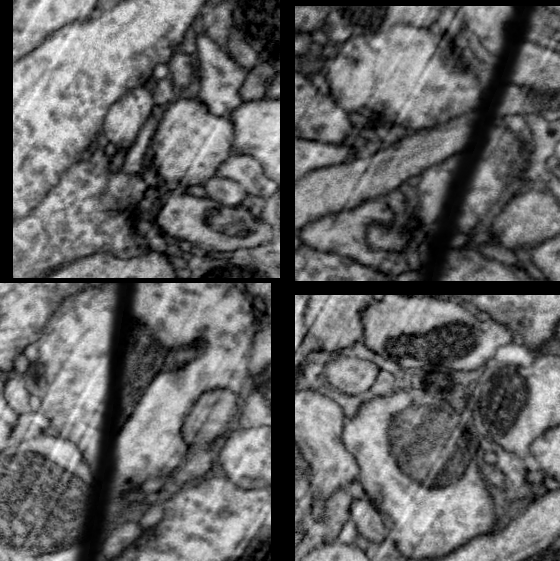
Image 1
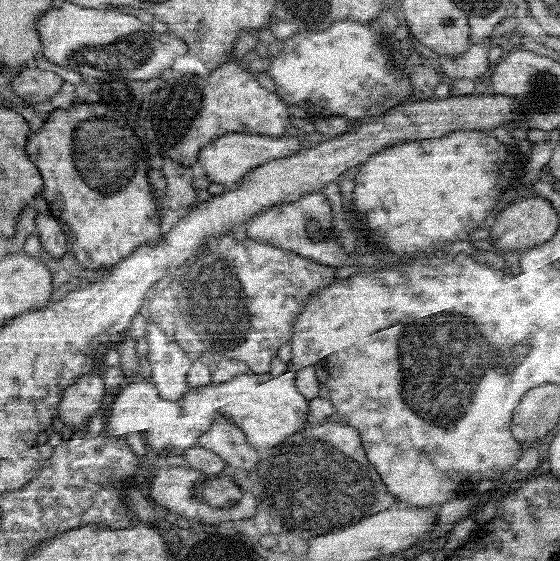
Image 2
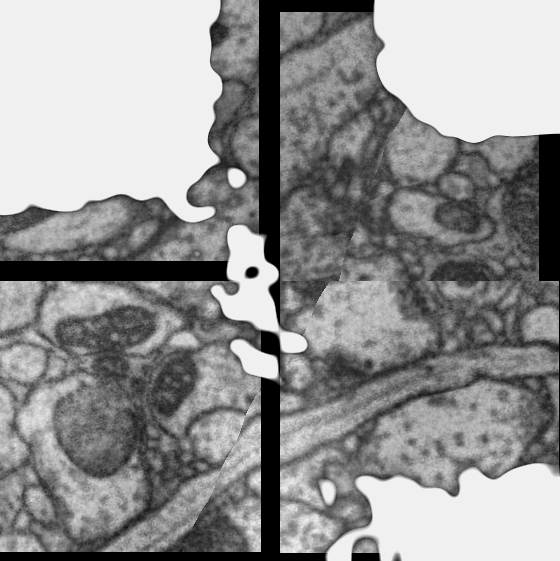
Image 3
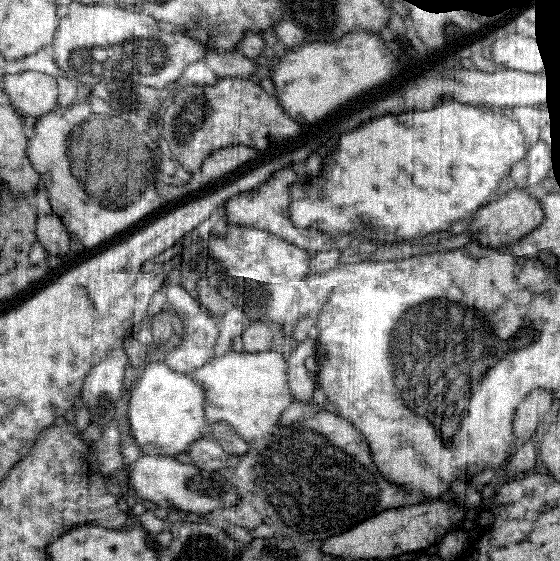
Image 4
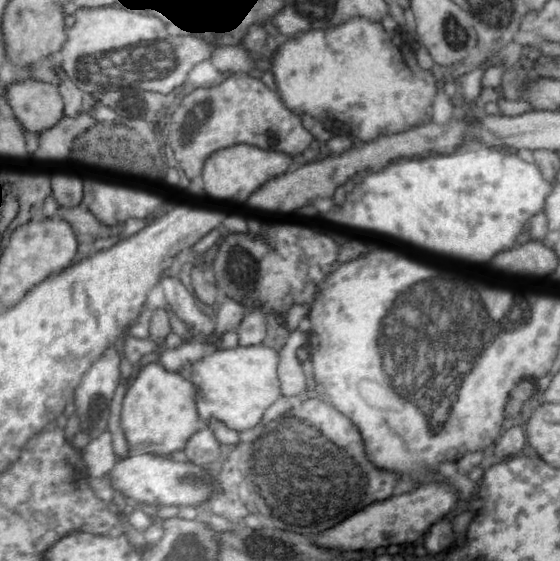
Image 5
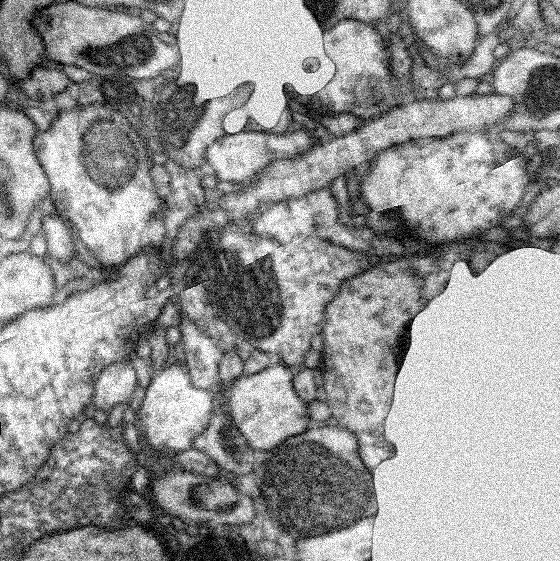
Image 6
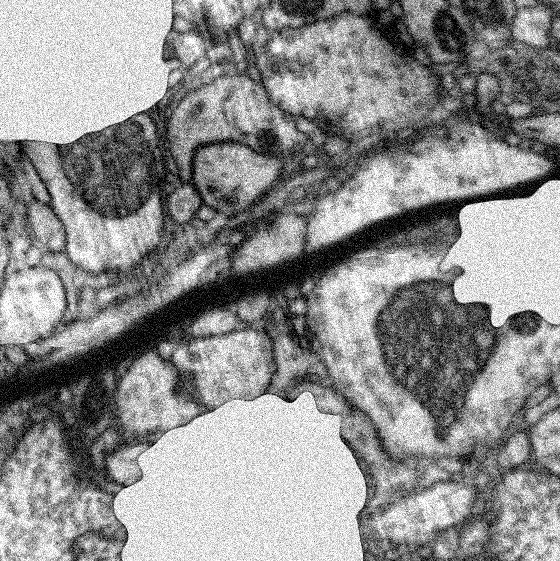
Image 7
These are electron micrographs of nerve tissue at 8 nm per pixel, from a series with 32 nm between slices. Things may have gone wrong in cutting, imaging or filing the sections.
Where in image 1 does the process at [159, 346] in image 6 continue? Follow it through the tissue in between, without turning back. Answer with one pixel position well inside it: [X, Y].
[180, 64]

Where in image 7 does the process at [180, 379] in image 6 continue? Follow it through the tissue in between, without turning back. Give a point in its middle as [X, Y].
[150, 403]

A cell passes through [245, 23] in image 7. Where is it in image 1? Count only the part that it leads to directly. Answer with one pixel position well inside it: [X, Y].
[300, 43]

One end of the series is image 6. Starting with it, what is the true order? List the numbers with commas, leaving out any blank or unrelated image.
6, 2, 1, 3, 4, 5, 7

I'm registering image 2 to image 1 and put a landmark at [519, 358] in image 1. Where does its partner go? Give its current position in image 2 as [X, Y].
[196, 67]

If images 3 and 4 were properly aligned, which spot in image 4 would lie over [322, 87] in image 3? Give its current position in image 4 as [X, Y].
[76, 321]

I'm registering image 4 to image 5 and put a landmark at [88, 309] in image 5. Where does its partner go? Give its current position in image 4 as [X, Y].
[91, 312]

